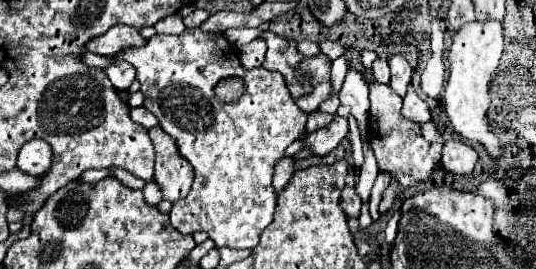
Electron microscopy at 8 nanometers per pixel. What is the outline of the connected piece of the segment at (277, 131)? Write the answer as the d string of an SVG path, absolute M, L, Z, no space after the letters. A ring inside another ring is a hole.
M185 28L185 32L179 36L155 34L147 42L147 46L127 50L127 54L119 54L119 60L133 64L139 74L141 92L147 94L143 106L157 116L163 132L167 132L175 140L179 154L195 170L195 182L193 182L191 194L175 202L169 214L173 228L179 230L181 234L195 234L203 230L217 244L217 248L227 246L227 248L251 250L259 244L259 236L271 224L271 218L275 212L277 198L271 186L273 166L275 162L283 158L285 148L293 144L305 132L303 128L307 124L307 114L291 98L291 94L295 98L301 98L313 92L311 82L309 82L311 78L303 78L303 74L297 72L299 64L307 60L307 56L303 56L293 46L289 46L289 40L283 40L281 36L269 30L263 32L261 36L267 40L267 46L269 46L265 62L263 62L267 70L263 66L245 70L237 58L235 48L227 42L223 34L203 32L201 28ZM225 78L239 78L243 82L243 92L239 96L227 96L227 99L217 96L215 87Z

